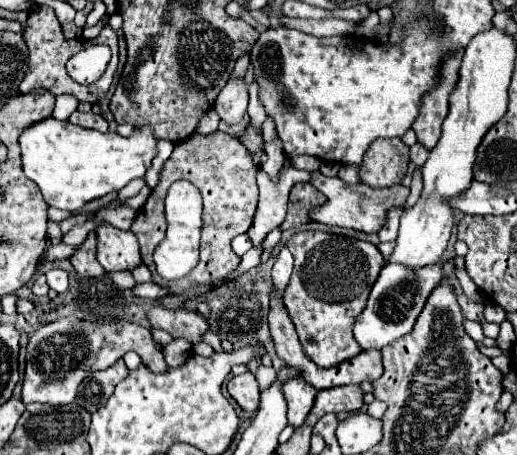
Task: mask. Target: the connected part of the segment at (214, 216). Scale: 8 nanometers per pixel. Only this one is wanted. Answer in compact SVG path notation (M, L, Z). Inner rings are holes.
M211 133L211 135L199 135L181 141L175 145L173 155L165 161L161 177L157 187L151 191L147 203L143 209L139 209L137 219L131 225L131 231L139 239L141 245L141 257L149 265L153 283L167 289L169 295L181 295L191 287L203 287L217 281L225 281L241 263L241 257L235 255L231 249L231 241L239 233L247 233L251 227L255 209L257 209L257 183L255 183L255 163L247 149L241 145L239 139L227 135L227 133ZM187 179L193 183L201 195L203 195L203 231L201 231L201 261L197 267L179 281L165 281L157 275L155 263L153 263L153 249L157 247L165 236L167 222L165 217L165 197L167 189L173 181Z

